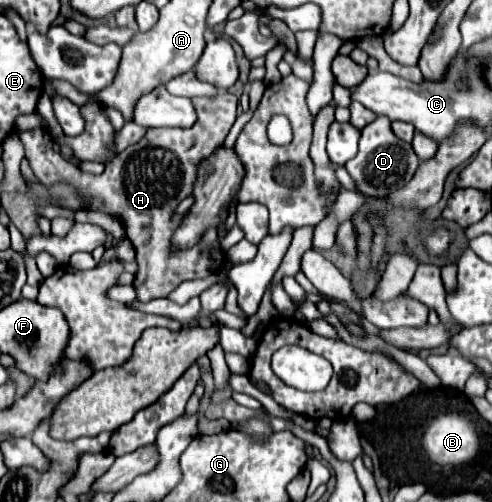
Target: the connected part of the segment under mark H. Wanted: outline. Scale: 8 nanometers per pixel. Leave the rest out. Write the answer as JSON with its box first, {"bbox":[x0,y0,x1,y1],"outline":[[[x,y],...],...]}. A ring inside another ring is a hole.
{"bbox":[20,90,238,302],"outline":[[[222,90],[214,98],[194,98],[192,104],[198,112],[198,120],[192,128],[150,128],[138,144],[128,146],[110,164],[106,164],[102,174],[90,174],[80,170],[78,164],[66,162],[60,152],[52,150],[52,136],[42,128],[32,128],[20,134],[26,148],[26,160],[44,186],[54,184],[56,180],[66,180],[82,192],[92,210],[102,210],[128,226],[128,240],[136,250],[138,262],[138,272],[132,286],[140,302],[168,296],[186,280],[206,278],[224,262],[224,254],[216,242],[216,228],[210,228],[202,242],[192,250],[172,252],[170,248],[170,238],[178,226],[178,222],[172,220],[172,212],[180,200],[190,196],[198,162],[210,156],[214,148],[222,146],[224,138],[228,136],[236,120],[238,98],[228,90]],[[204,244],[214,244],[214,252],[204,254]]]}

